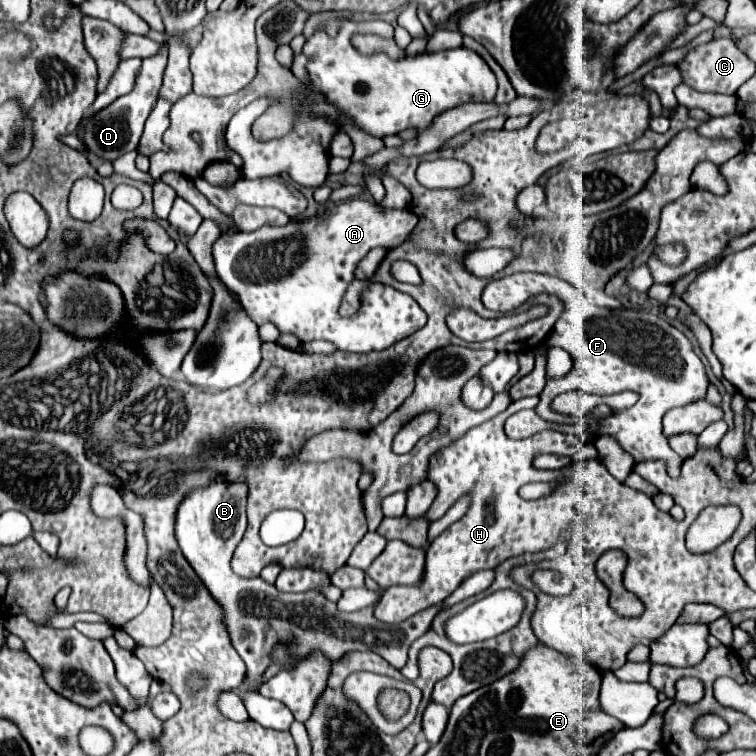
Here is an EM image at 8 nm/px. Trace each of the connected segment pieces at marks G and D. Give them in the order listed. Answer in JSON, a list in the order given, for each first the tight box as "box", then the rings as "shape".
[{"box":[302,20,496,138],"shape":[[[348,20],[336,38],[328,38],[326,32],[318,30],[306,40],[302,52],[310,58],[306,70],[314,90],[320,90],[372,136],[384,138],[410,126],[422,130],[434,116],[458,106],[460,102],[494,100],[496,76],[474,50],[460,46],[454,50],[404,56],[400,60],[392,60],[386,54],[360,56],[350,44],[350,34],[354,32],[368,32],[368,22]]]},{"box":[80,56,166,162],"shape":[[[166,56],[144,58],[140,74],[136,78],[136,88],[130,94],[116,98],[110,106],[106,106],[100,112],[94,112],[92,116],[86,118],[80,138],[86,146],[88,156],[98,156],[102,160],[112,162],[112,160],[120,158],[122,154],[132,152],[136,148],[136,142],[140,142],[140,136],[144,130],[144,122],[146,122],[148,114],[152,112],[152,108],[158,100],[164,68],[166,68]]]}]

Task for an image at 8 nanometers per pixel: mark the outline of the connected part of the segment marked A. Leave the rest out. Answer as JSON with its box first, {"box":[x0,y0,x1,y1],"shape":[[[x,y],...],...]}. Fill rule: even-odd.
{"box":[212,200,426,352],"shape":[[[348,200],[324,210],[322,214],[304,220],[290,220],[286,226],[280,228],[262,226],[254,232],[224,232],[212,246],[214,264],[222,282],[242,300],[242,306],[256,324],[262,326],[266,322],[272,322],[280,328],[280,332],[292,332],[302,342],[328,340],[344,352],[381,351],[418,332],[426,324],[426,312],[418,306],[418,302],[412,296],[394,290],[392,286],[376,282],[370,284],[362,294],[362,308],[354,316],[340,317],[338,308],[342,296],[346,294],[346,288],[356,278],[354,270],[358,262],[376,246],[390,248],[402,244],[416,224],[418,216],[410,210],[390,210],[364,200]]]}

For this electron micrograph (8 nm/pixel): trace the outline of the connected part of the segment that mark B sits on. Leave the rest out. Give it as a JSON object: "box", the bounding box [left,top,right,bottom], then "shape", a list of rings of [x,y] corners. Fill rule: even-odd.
{"box":[174,480,442,682],"shape":[[[220,480],[220,482],[210,482],[204,488],[192,488],[182,498],[182,502],[176,510],[174,536],[178,540],[178,546],[184,554],[184,558],[190,562],[190,566],[202,578],[202,582],[206,584],[210,594],[220,602],[220,606],[224,610],[224,618],[226,618],[226,628],[230,632],[230,640],[232,640],[234,648],[238,650],[238,654],[242,656],[242,660],[246,662],[248,682],[250,682],[250,678],[258,678],[270,666],[270,652],[274,652],[274,644],[284,644],[286,648],[290,648],[290,652],[294,652],[294,668],[314,650],[320,650],[328,660],[334,660],[334,662],[352,650],[372,650],[372,652],[380,654],[386,662],[390,662],[394,668],[398,668],[398,670],[404,668],[404,664],[408,660],[408,648],[412,644],[412,634],[416,640],[428,632],[434,616],[442,608],[442,602],[438,606],[430,606],[430,608],[414,614],[414,618],[408,620],[410,624],[406,622],[402,626],[390,626],[390,624],[378,622],[372,614],[372,608],[364,608],[364,610],[348,614],[348,612],[340,612],[338,606],[334,602],[326,600],[320,592],[284,594],[284,592],[278,592],[278,588],[274,584],[268,584],[262,578],[242,578],[232,572],[230,560],[232,560],[236,544],[242,540],[246,526],[248,526],[246,504],[248,504],[248,484],[246,482]]]}

